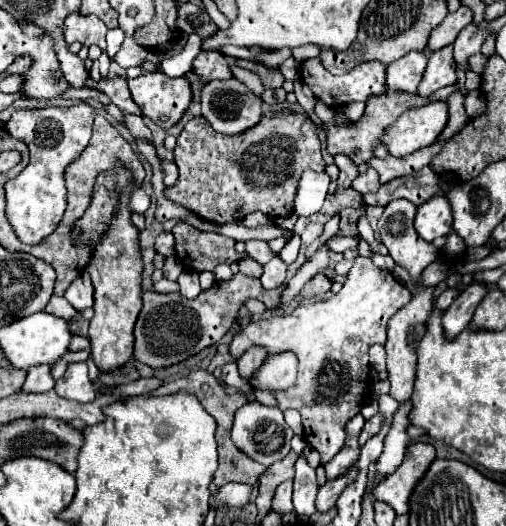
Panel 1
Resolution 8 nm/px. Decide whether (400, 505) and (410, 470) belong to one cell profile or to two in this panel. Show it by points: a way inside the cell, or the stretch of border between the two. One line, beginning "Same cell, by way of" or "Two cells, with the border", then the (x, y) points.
Same cell, by way of (406, 488)

